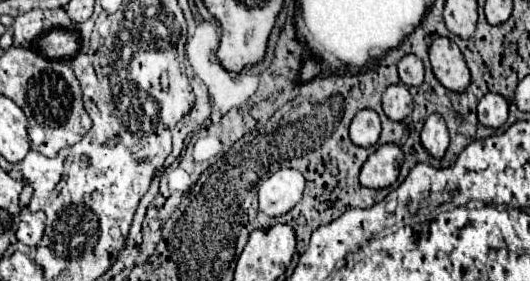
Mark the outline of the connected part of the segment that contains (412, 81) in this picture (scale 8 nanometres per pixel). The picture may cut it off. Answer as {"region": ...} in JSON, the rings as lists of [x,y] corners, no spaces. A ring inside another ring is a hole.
{"region":[[[406,54],[398,64],[398,74],[400,74],[400,80],[406,86],[422,84],[422,78],[424,78],[422,60],[418,56],[414,56],[414,54]]]}

